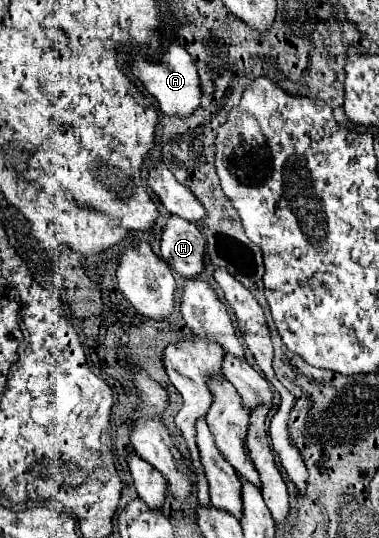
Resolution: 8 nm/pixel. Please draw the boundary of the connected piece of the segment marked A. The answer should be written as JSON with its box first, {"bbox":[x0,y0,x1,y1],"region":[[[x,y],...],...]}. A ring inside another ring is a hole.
{"bbox":[130,43,202,117],"region":[[[172,43],[168,47],[168,51],[164,51],[160,61],[134,61],[130,65],[130,69],[144,83],[146,91],[156,97],[156,101],[160,105],[160,111],[164,115],[188,117],[200,105],[202,89],[200,89],[196,63],[194,63],[194,59],[190,59],[188,51],[184,47],[180,47],[178,43]]]}

